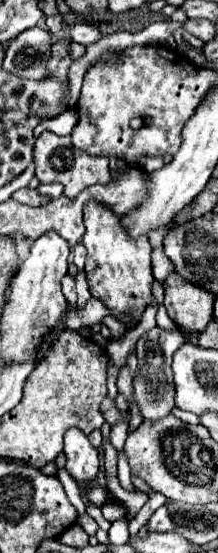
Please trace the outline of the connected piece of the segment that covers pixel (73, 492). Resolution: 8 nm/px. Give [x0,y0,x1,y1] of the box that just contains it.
[57,468,86,526]

